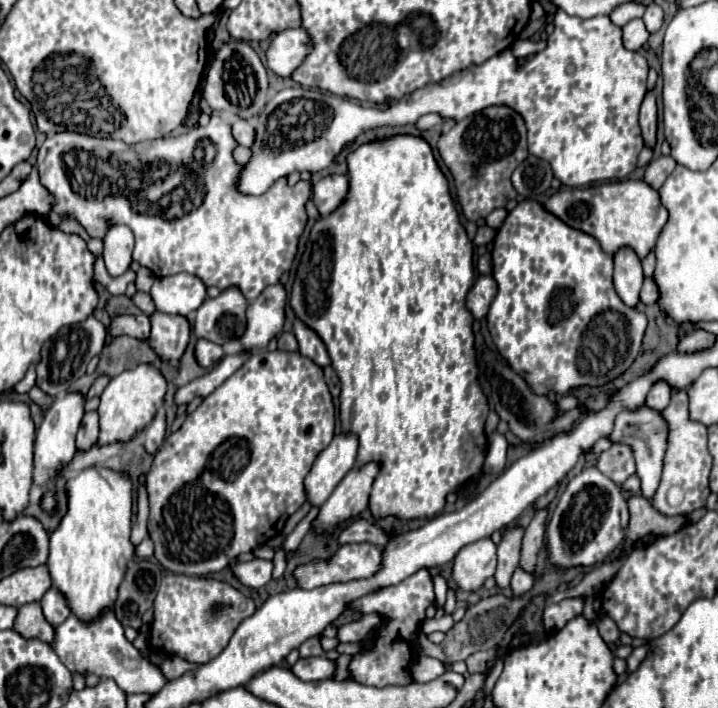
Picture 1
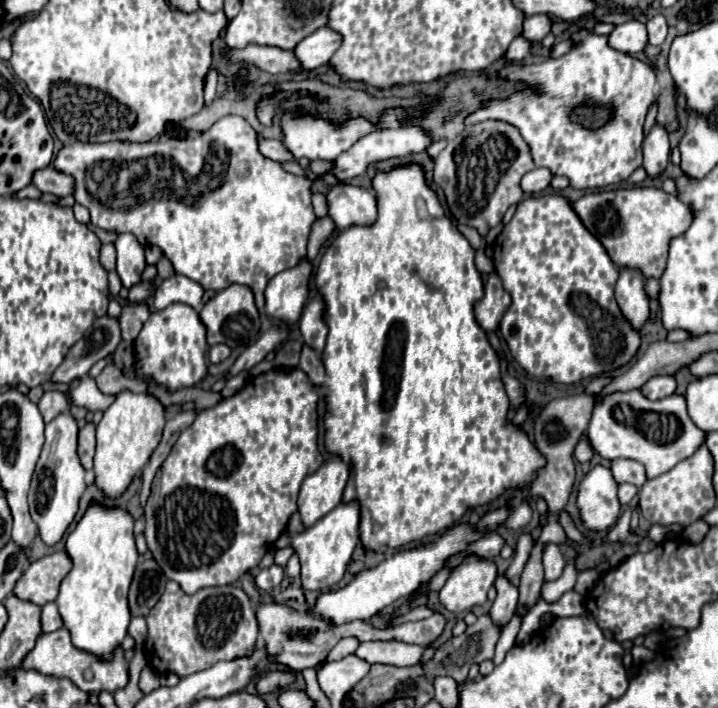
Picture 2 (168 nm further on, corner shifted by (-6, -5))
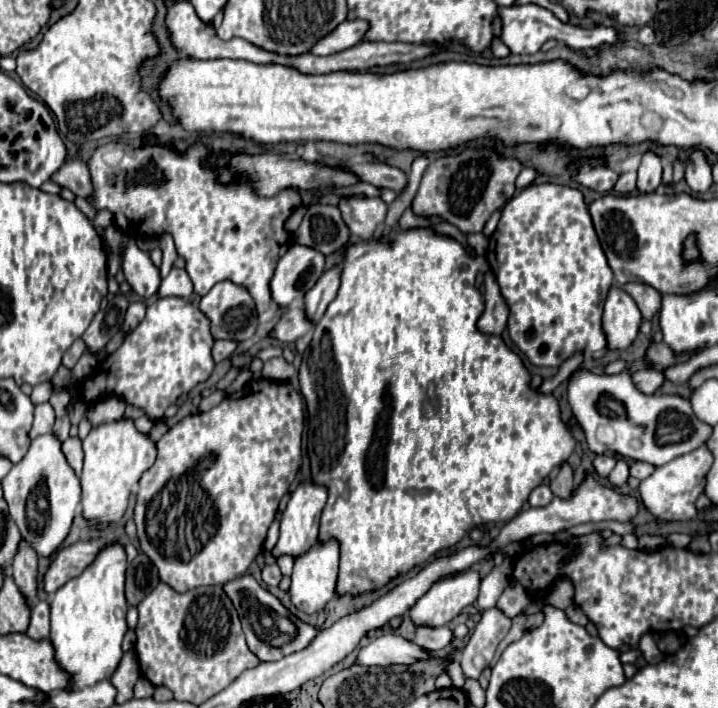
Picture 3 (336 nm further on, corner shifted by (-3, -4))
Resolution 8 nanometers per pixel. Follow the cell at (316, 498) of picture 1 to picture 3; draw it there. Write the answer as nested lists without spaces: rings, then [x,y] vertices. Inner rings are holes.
[[[311,482],[301,484],[291,494],[291,500],[281,518],[281,532],[273,558],[281,556],[303,556],[317,542],[319,518],[327,500],[327,488],[313,486]]]

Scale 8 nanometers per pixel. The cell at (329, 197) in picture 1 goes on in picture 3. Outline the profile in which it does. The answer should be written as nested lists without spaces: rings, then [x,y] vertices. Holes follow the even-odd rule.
[[[347,198],[341,200],[339,210],[351,234],[361,240],[371,240],[387,216],[387,204],[381,198]]]

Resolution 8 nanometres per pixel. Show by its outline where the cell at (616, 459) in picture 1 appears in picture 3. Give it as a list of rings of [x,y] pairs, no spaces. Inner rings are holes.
[[[633,462],[631,464],[631,476],[639,478],[639,480],[645,480],[647,476],[651,476],[653,470],[655,470],[655,466],[649,462]]]

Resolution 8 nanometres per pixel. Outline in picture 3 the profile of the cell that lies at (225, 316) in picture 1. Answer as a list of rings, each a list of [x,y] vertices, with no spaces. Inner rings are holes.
[[[229,280],[217,282],[199,302],[211,320],[213,338],[243,342],[255,334],[257,312],[251,294]]]

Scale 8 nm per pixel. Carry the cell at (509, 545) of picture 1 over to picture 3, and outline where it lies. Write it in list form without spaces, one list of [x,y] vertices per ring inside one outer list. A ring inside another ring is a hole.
[[[497,608],[485,610],[481,614],[481,622],[477,624],[461,654],[461,668],[467,678],[477,680],[479,674],[493,662],[497,644],[507,636],[509,628],[511,620]]]

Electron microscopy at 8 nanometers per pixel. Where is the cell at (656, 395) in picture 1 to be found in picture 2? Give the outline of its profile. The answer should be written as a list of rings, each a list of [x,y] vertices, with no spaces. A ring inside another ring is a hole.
[[[652,377],[644,387],[642,387],[642,393],[648,397],[648,399],[652,399],[652,401],[656,401],[656,399],[664,399],[664,397],[668,397],[668,395],[672,395],[676,391],[676,381],[674,381],[674,377]]]

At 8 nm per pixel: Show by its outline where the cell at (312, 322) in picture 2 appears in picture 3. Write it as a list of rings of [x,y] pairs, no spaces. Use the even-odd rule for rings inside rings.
[[[333,266],[331,270],[323,272],[323,276],[317,280],[317,284],[307,292],[305,310],[313,322],[317,322],[325,314],[325,308],[335,298],[337,290],[339,290],[339,278],[341,278],[341,268]]]

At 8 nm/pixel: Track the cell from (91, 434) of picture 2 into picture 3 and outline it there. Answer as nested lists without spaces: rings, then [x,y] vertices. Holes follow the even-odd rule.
[[[75,436],[75,438],[67,438],[63,444],[61,444],[61,452],[65,454],[69,466],[75,470],[75,474],[79,476],[81,474],[81,468],[83,468],[83,448],[81,448],[81,440]]]

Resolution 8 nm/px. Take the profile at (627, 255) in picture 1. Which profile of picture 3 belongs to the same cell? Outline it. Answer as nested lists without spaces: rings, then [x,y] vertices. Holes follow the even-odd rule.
[[[613,286],[603,306],[603,332],[609,350],[623,350],[633,344],[641,324],[641,312],[633,298]]]

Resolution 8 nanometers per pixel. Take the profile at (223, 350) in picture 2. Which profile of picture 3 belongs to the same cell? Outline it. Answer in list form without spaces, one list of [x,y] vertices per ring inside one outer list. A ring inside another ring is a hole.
[[[215,340],[215,346],[213,346],[213,358],[215,358],[215,362],[223,362],[223,360],[231,358],[231,354],[235,352],[235,348],[237,348],[235,340]]]

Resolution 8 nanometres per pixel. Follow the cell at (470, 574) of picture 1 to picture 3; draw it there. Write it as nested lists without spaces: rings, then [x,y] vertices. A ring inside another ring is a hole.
[[[461,572],[457,576],[445,576],[417,600],[417,604],[409,610],[413,624],[439,628],[449,624],[459,616],[459,612],[471,606],[477,600],[479,592],[479,574],[477,572]]]

